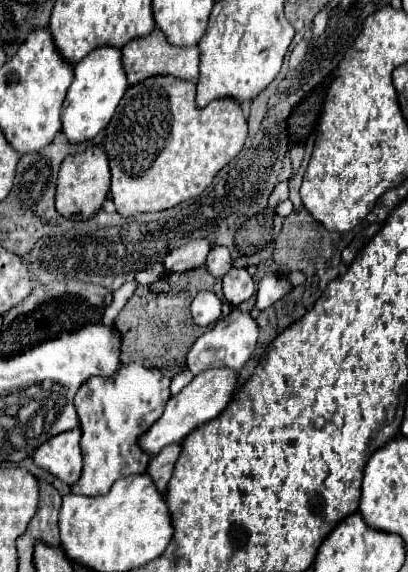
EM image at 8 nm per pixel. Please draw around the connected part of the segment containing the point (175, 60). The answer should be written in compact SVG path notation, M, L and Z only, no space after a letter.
M154 28L154 32L146 38L132 40L128 46L122 48L122 52L124 52L122 62L124 62L128 86L134 86L136 82L142 82L144 78L160 76L160 74L168 74L168 76L174 76L180 80L190 80L190 82L196 82L196 78L198 78L198 60L200 60L198 46L190 46L190 48L170 46L158 28Z

